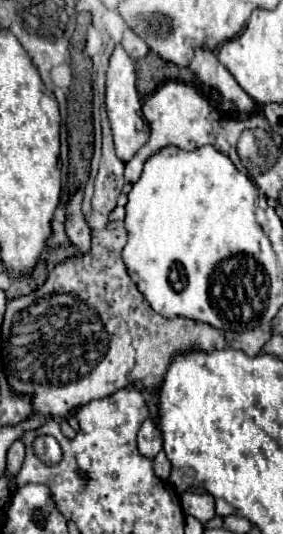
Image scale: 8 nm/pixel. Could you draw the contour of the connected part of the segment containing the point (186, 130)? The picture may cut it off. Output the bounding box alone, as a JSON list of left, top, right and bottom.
[125,81,267,183]

